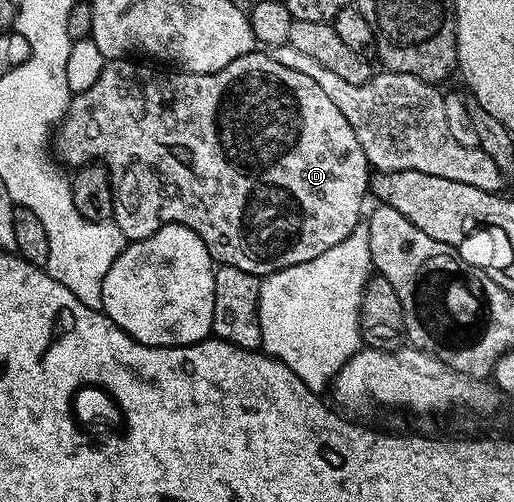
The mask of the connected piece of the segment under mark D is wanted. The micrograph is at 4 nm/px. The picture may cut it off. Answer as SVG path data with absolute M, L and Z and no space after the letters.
M266 52L245 54L232 60L232 64L223 70L211 74L169 74L166 70L153 70L150 66L130 61L138 60L125 57L107 61L106 67L100 72L100 80L96 80L92 88L71 97L66 117L59 121L52 138L53 153L63 167L81 168L87 164L105 166L114 189L112 221L127 240L139 242L152 236L161 226L175 222L192 228L192 232L204 240L218 266L231 266L249 274L265 276L296 264L304 264L308 260L316 260L316 256L328 252L328 248L336 248L336 244L340 244L340 240L347 238L363 221L362 201L366 196L368 198L372 167L364 156L364 148L360 148L360 140L356 140L356 132L352 132L352 124L344 120L344 112L332 104L332 99L316 80L312 80L312 76L304 76L304 72L276 64L276 60L272 60Z

